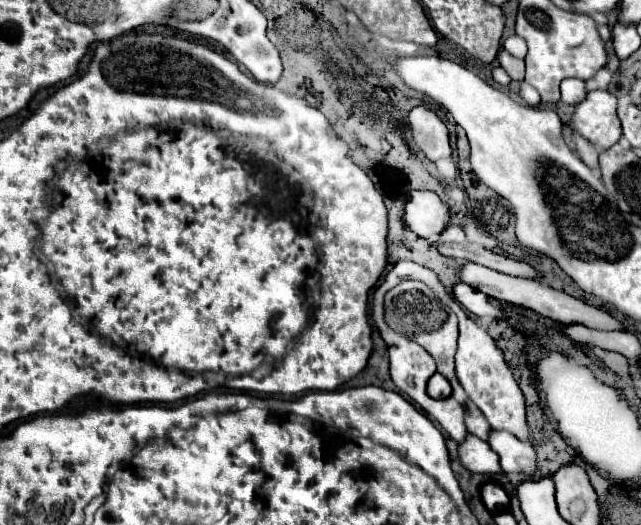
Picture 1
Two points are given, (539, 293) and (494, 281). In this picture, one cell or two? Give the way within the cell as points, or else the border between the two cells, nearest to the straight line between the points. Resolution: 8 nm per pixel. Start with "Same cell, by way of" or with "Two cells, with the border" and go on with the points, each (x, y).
Same cell, by way of (517, 290)

